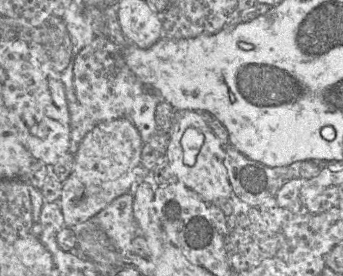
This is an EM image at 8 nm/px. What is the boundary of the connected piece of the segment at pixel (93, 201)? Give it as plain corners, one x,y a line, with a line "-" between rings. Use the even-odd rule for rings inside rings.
128,118
97,124
79,145
73,171
63,183
59,205
68,228
88,223
119,196
131,193
135,186
134,169
141,164
144,143

